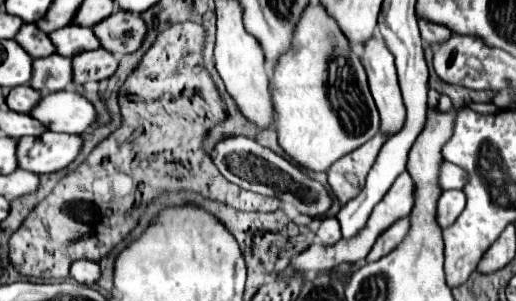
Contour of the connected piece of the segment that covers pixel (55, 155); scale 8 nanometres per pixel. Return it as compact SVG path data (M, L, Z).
M43 132L39 138L19 138L19 168L33 174L51 174L73 162L81 150L83 140L75 134Z

